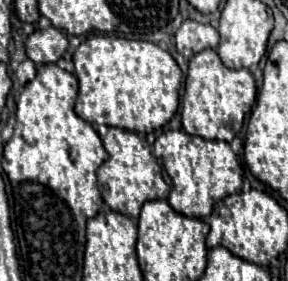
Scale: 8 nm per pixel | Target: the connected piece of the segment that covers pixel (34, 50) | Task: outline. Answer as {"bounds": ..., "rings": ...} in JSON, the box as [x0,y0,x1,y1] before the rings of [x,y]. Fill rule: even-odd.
{"bounds":[26,26,68,64],"rings":[[[48,26],[44,30],[34,30],[26,40],[26,54],[34,64],[58,62],[68,48],[68,38],[62,30]]]}

